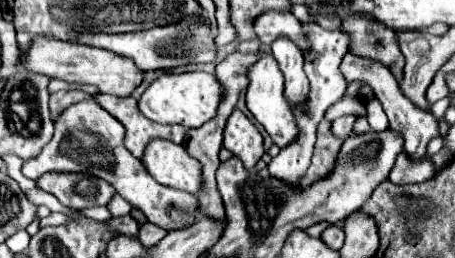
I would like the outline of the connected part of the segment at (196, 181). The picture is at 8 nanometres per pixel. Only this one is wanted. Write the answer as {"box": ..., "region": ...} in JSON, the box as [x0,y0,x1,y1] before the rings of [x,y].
{"box":[142,139,200,195],"region":[[[152,139],[144,149],[142,163],[160,185],[192,195],[200,189],[200,163],[192,159],[182,145],[168,139]]]}

